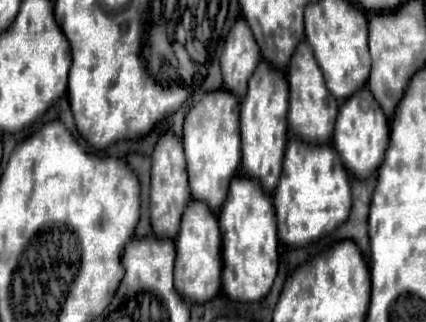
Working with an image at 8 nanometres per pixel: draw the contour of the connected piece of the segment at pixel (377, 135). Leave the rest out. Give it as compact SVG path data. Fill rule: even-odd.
M368 88L360 90L360 94L352 94L348 102L340 104L340 118L336 118L332 142L344 166L356 178L368 178L382 164L384 152L388 148L388 118Z

